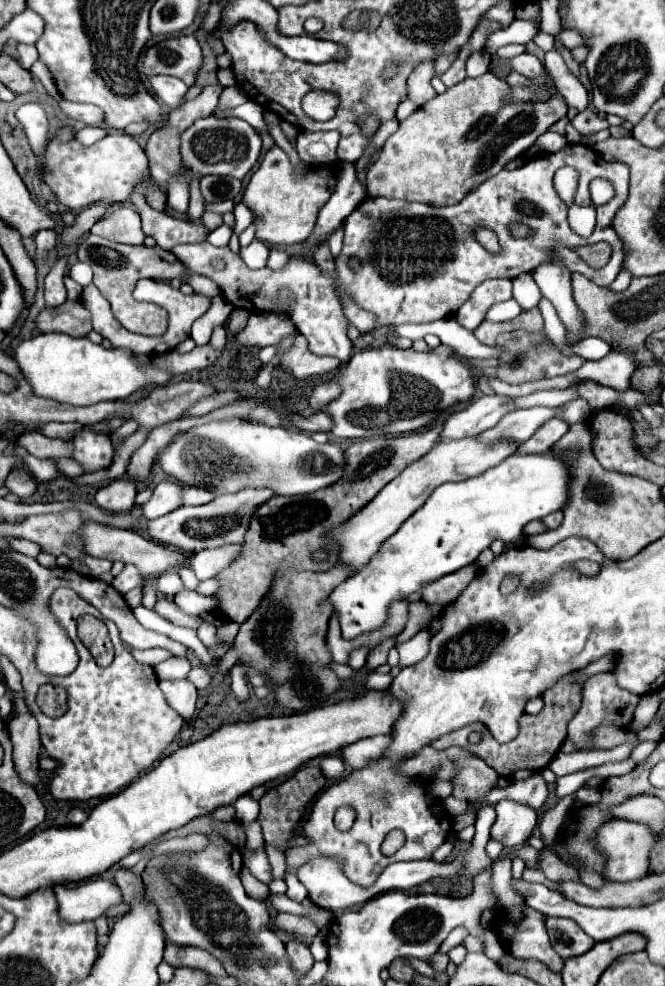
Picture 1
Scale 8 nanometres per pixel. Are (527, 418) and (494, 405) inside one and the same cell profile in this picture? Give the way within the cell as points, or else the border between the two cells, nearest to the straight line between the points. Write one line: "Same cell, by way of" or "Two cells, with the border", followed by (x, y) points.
Two cells, with the border (481, 434), (496, 427), (503, 417), (506, 417), (510, 412), (514, 412), (515, 409)

